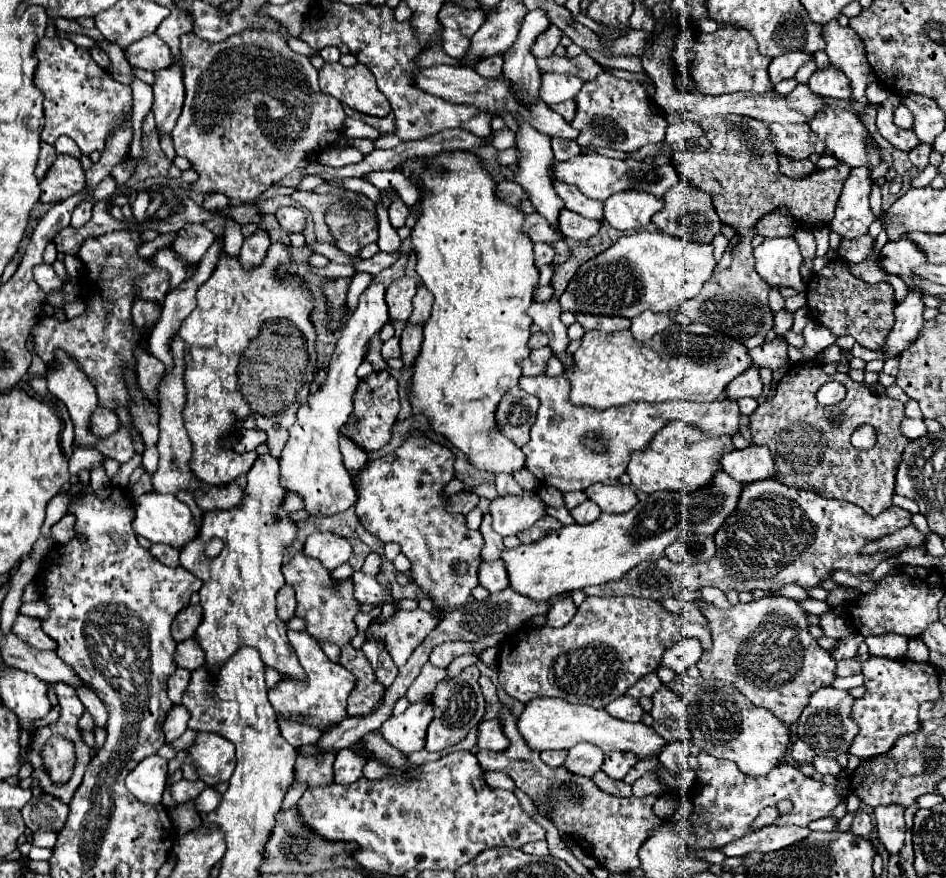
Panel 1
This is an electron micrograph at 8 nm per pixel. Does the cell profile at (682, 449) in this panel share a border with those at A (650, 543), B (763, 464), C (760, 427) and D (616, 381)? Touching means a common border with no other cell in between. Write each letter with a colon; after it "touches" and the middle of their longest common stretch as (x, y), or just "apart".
A: touches (687, 493)
B: touches (722, 456)
C: apart
D: apart

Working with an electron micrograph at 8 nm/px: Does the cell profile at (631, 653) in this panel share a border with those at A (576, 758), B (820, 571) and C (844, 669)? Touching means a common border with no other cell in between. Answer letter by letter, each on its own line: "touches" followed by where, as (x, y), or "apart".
A: apart
B: touches (625, 595)
C: apart

